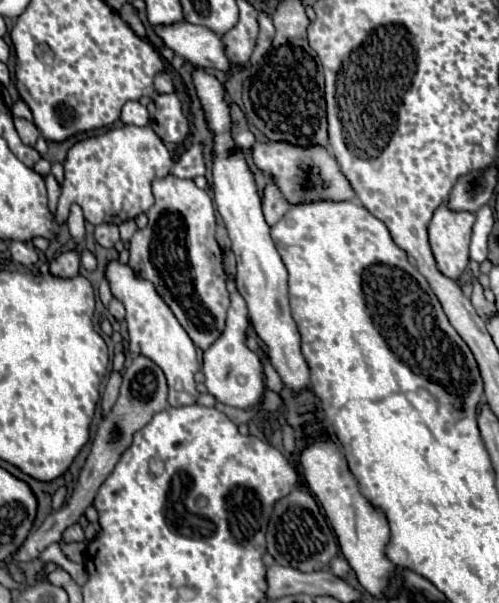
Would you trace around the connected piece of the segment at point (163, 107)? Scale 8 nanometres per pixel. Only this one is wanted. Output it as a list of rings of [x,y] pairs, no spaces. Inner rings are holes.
[[[155,95],[153,103],[147,105],[151,115],[151,129],[165,143],[181,143],[189,133],[189,121],[183,115],[179,97],[173,95]]]

